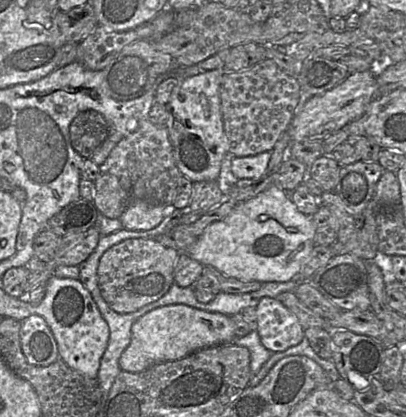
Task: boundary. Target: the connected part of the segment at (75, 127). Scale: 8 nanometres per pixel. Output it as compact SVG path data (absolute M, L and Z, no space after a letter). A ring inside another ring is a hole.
M95 110L80 112L69 126L69 136L73 149L88 159L107 138L107 122Z

